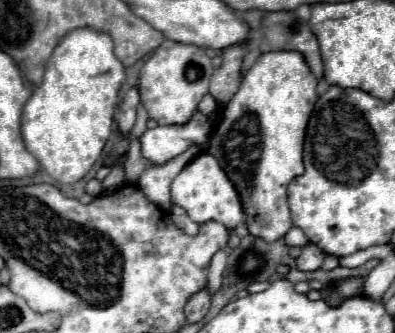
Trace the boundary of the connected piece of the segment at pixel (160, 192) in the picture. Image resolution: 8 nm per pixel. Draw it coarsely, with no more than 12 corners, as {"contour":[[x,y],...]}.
{"contour":[[194,145],[164,165],[150,165],[138,187],[168,211],[170,183],[198,155]]}

